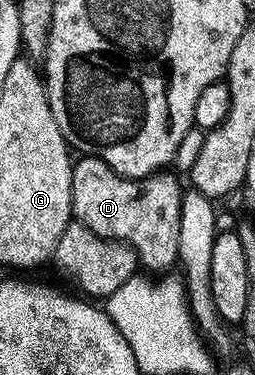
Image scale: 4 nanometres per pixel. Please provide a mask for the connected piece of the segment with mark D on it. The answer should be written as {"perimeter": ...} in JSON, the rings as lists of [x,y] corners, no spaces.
{"perimeter":[[[80,156],[72,163],[72,218],[75,221],[86,224],[86,228],[90,228],[90,232],[94,232],[98,236],[103,238],[112,238],[115,242],[127,242],[129,246],[133,246],[136,249],[138,255],[138,262],[145,271],[148,272],[168,272],[172,265],[177,265],[179,256],[179,224],[181,223],[182,213],[182,200],[183,193],[182,187],[180,188],[180,182],[175,178],[175,173],[172,172],[157,172],[155,174],[149,174],[146,178],[127,178],[122,176],[118,172],[114,172],[114,168],[110,168],[110,164],[106,164],[106,160],[101,158],[94,158],[91,156]]]}

